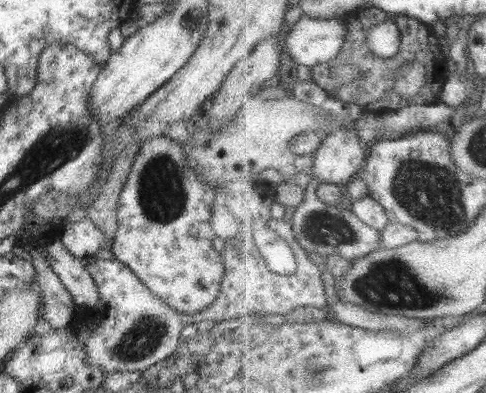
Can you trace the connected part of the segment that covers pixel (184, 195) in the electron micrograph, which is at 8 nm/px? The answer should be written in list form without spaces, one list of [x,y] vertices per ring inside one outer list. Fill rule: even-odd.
[[[168,136],[154,137],[146,143],[142,143],[140,150],[138,150],[136,156],[134,156],[134,162],[130,168],[130,173],[124,182],[117,209],[117,224],[118,229],[114,238],[112,240],[111,252],[114,254],[119,262],[126,265],[134,274],[144,283],[152,293],[154,293],[158,298],[164,301],[166,304],[170,305],[170,308],[177,310],[177,312],[183,315],[193,315],[210,306],[210,304],[217,301],[219,294],[219,287],[224,281],[224,269],[227,265],[226,254],[220,254],[213,248],[213,240],[216,237],[220,239],[231,238],[231,231],[234,223],[239,220],[242,210],[239,197],[236,195],[226,194],[220,199],[217,199],[216,193],[218,191],[213,190],[212,186],[207,186],[198,181],[197,173],[190,166],[186,155],[184,154],[184,146],[178,143],[176,140]]]

